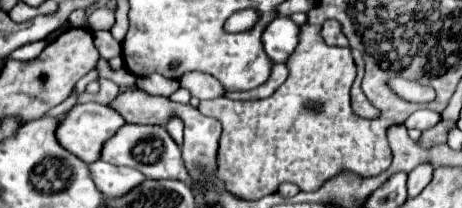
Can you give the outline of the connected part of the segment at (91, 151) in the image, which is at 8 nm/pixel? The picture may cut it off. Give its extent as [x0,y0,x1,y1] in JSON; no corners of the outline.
[56,102,126,164]

